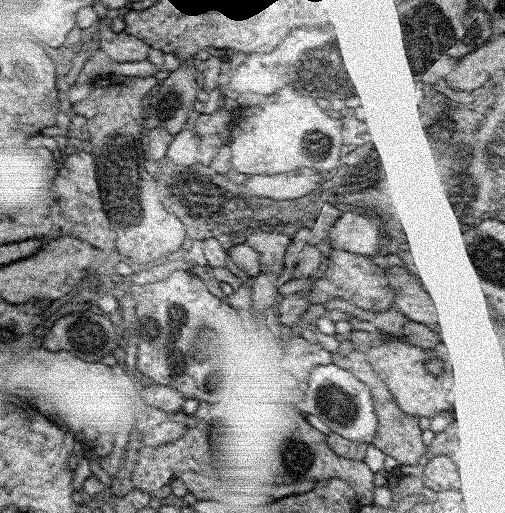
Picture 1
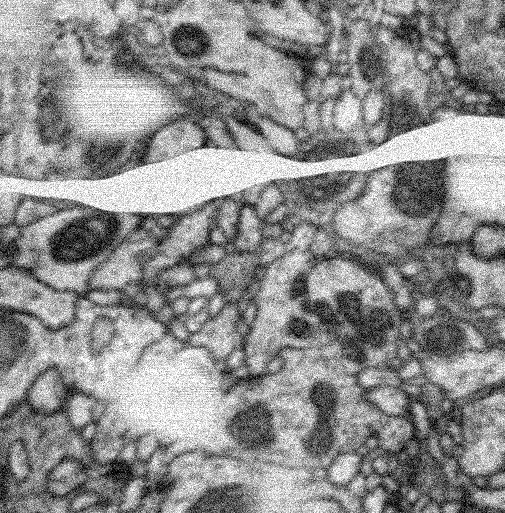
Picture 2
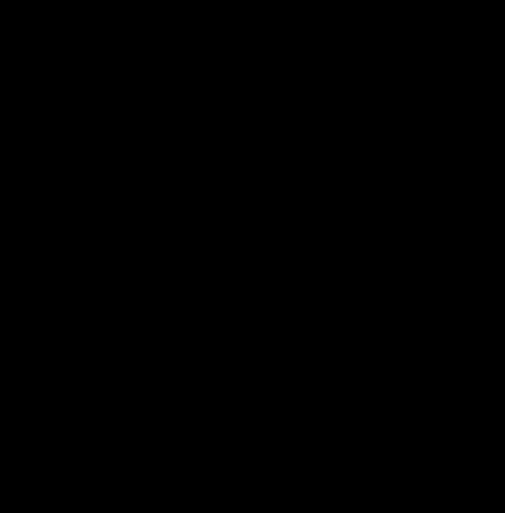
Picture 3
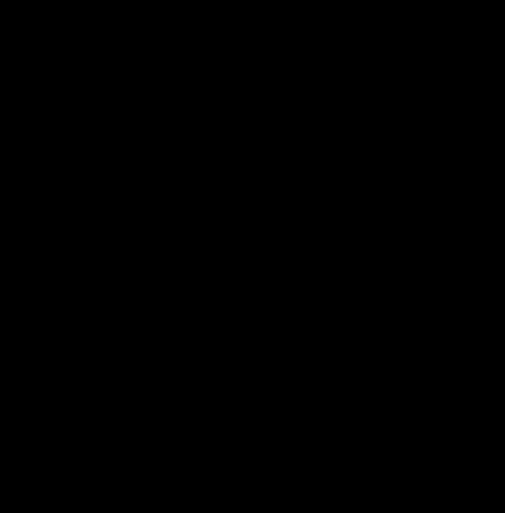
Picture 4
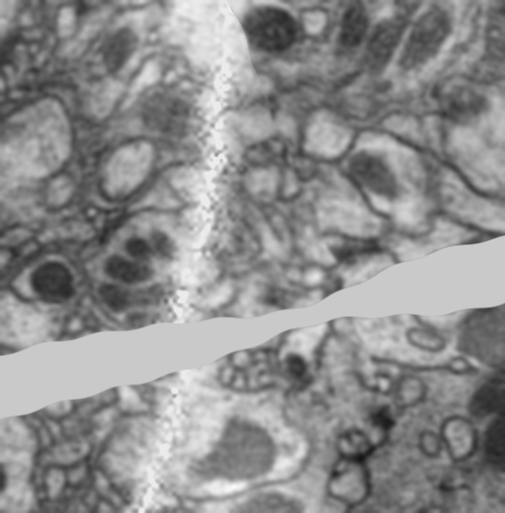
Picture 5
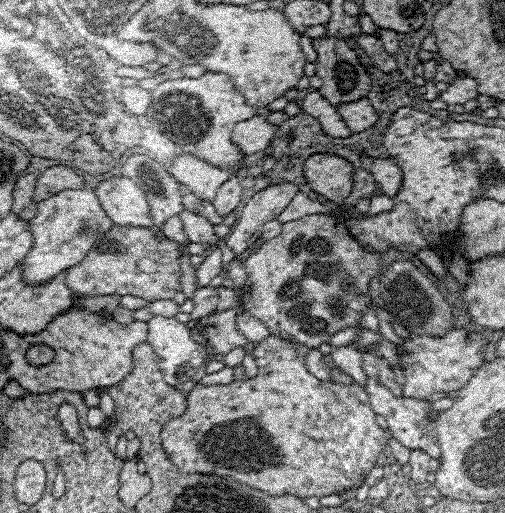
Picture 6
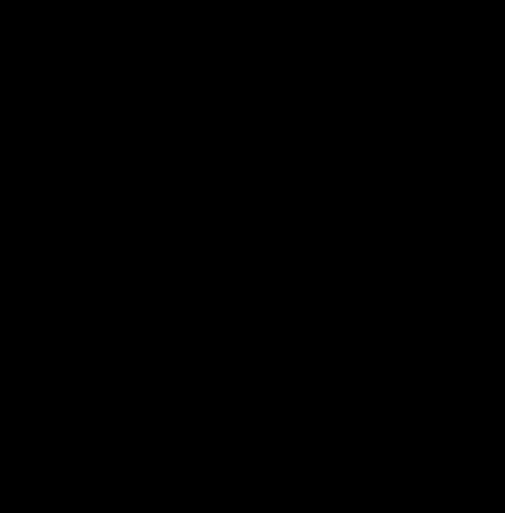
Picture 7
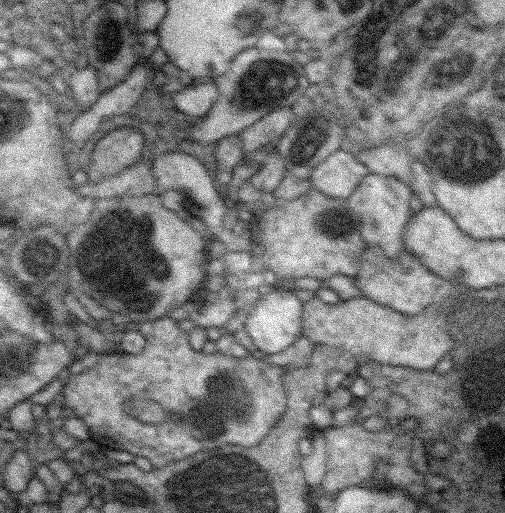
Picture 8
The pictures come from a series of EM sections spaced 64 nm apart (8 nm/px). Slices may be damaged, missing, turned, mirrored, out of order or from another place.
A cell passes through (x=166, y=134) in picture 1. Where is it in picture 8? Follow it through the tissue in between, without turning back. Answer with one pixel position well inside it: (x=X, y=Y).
(x=83, y=85)

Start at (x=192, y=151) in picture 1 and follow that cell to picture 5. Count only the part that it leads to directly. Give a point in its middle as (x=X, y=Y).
(x=151, y=74)

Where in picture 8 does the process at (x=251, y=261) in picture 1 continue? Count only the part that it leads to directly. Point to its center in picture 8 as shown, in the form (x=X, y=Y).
(x=229, y=150)

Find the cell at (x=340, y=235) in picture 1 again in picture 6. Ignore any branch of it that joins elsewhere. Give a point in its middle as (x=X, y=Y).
(x=123, y=202)

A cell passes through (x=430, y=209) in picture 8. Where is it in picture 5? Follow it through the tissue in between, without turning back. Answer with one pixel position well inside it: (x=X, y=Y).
(x=500, y=217)

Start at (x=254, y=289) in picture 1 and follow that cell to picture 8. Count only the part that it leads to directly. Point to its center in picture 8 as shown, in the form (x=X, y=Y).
(x=270, y=177)

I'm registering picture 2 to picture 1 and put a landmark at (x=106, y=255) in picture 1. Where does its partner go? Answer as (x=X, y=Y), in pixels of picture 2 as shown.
(x=436, y=254)

